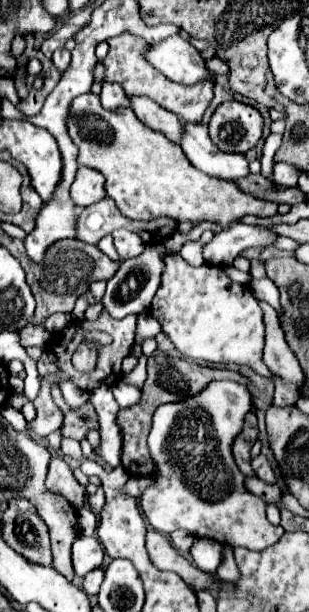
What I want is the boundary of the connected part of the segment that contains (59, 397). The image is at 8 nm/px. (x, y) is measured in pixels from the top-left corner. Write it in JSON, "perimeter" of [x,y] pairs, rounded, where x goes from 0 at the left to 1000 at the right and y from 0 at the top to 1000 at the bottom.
{"perimeter":[[[165,629],[165,649],[178,655],[178,662],[204,672],[210,678],[210,694],[197,698],[197,711],[204,714],[230,714],[243,721],[269,721],[282,717],[282,708],[294,701],[320,704],[320,691],[314,691],[314,675],[301,668],[294,658],[275,658],[269,665],[256,668],[230,668],[210,652],[204,652],[204,642],[191,636],[191,629]]]}

